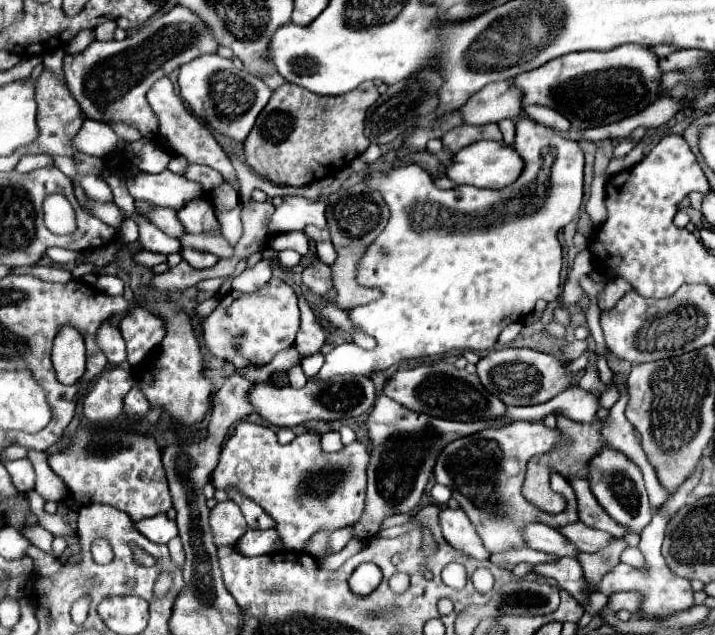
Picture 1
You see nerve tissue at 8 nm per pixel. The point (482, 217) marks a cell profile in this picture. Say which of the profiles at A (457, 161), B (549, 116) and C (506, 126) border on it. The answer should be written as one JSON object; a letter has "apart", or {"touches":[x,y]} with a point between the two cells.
{"A":{"touches":[505,185]},"B":{"touches":[542,124]},"C":{"touches":[514,134]}}

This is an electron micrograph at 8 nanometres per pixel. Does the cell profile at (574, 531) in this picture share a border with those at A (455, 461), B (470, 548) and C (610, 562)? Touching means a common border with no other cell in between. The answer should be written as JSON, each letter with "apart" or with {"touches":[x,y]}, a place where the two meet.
{"A":{"touches":[568,524]},"B":"apart","C":{"touches":[599,549]}}

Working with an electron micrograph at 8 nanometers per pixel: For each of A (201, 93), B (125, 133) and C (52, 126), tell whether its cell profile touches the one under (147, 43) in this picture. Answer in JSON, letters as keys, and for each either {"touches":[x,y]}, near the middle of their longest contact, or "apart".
{"A":{"touches":[196,57]},"B":{"touches":[128,125]},"C":{"touches":[74,98]}}

